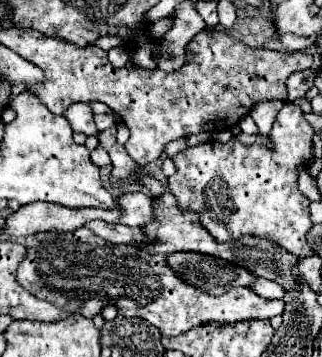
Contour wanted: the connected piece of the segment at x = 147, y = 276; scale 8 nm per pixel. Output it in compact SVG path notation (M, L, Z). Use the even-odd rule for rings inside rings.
M80 227L74 233L30 235L30 237L24 237L22 243L30 249L30 255L28 255L28 261L24 261L20 267L20 273L18 273L20 285L24 289L28 289L34 297L44 299L44 301L48 301L60 309L80 313L88 319L94 319L96 315L100 315L100 311L106 305L114 305L118 309L120 317L132 315L132 317L146 319L148 323L156 325L164 337L176 337L176 335L186 333L188 329L192 329L196 325L206 325L210 321L236 323L236 321L246 321L246 319L270 319L274 315L282 315L282 311L284 311L282 299L264 299L248 287L230 289L220 297L208 295L206 291L186 283L184 279L180 279L170 269L166 255L152 255L152 253L146 253L146 251L132 247L132 245L110 243L86 227Z

